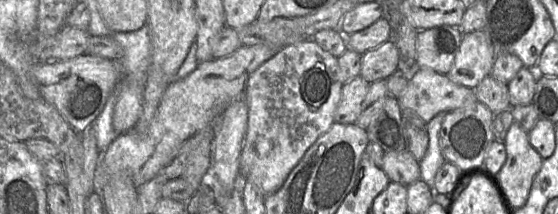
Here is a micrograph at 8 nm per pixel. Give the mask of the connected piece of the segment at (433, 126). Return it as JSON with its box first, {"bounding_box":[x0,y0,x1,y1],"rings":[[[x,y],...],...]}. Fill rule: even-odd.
{"bounding_box":[419,114,446,190],"rings":[[[444,114],[434,117],[426,124],[426,133],[428,135],[428,148],[425,156],[419,162],[421,178],[434,190],[434,179],[437,171],[446,162],[446,159],[440,148],[439,132]]]}

